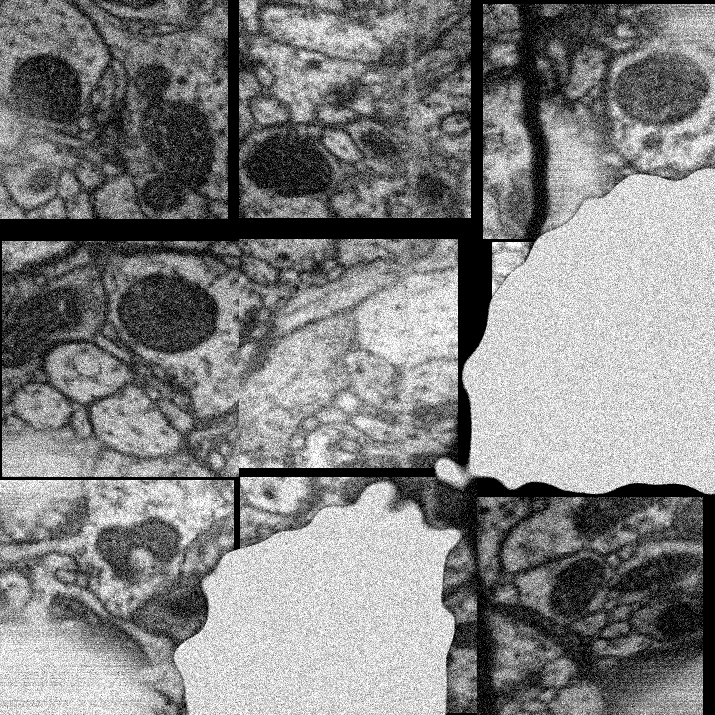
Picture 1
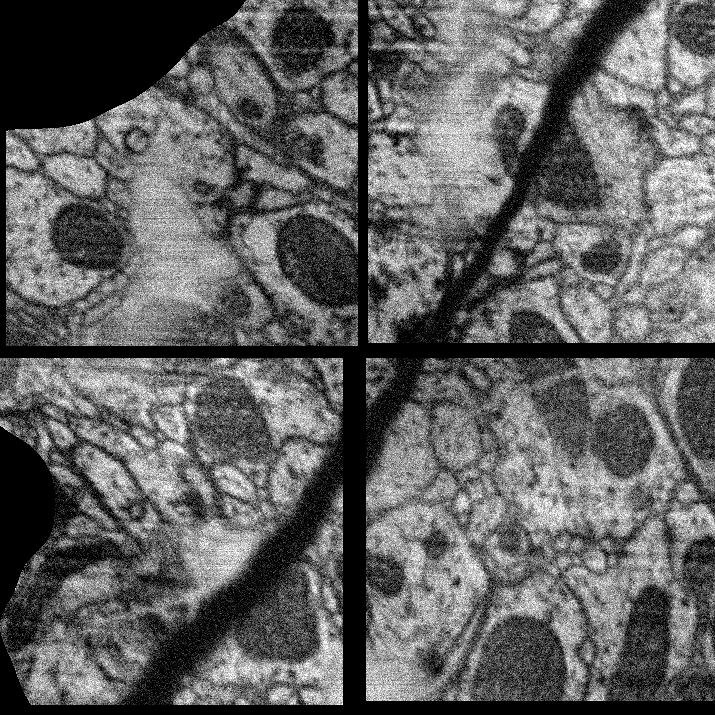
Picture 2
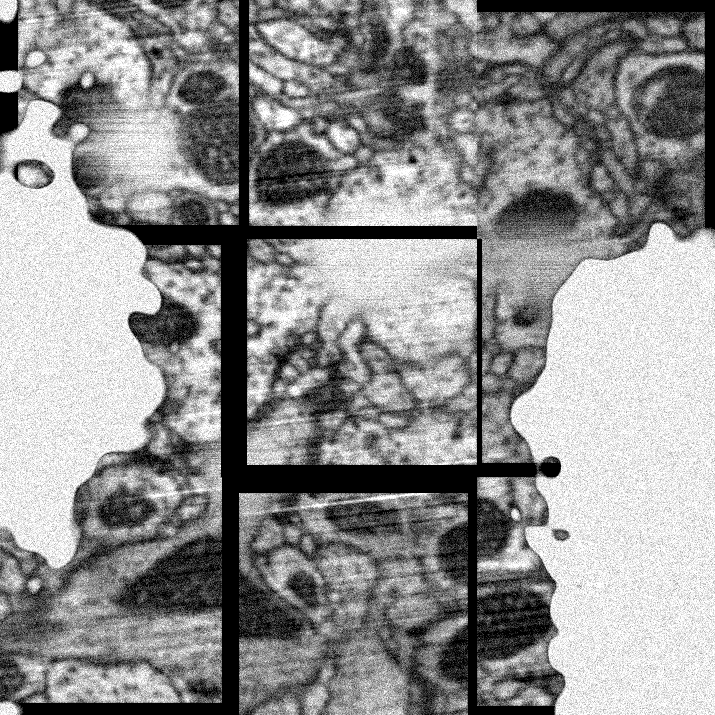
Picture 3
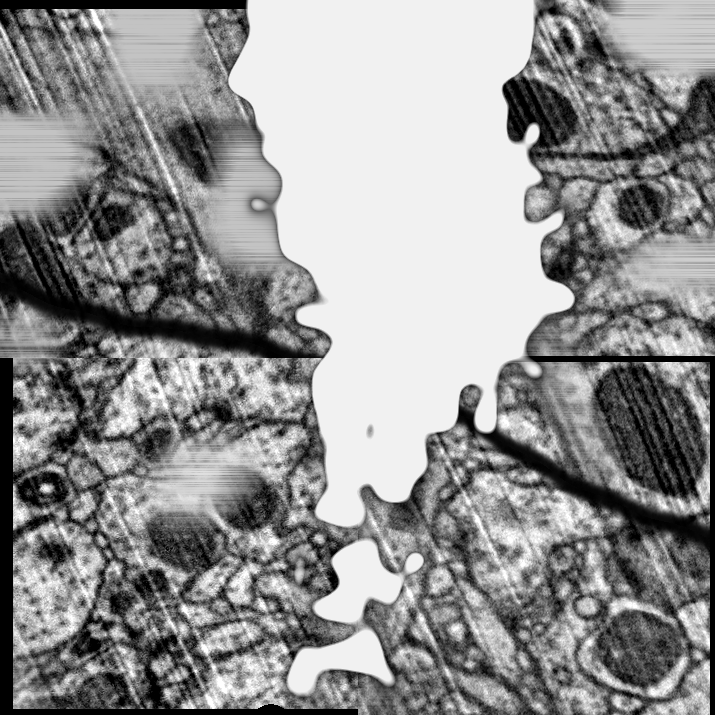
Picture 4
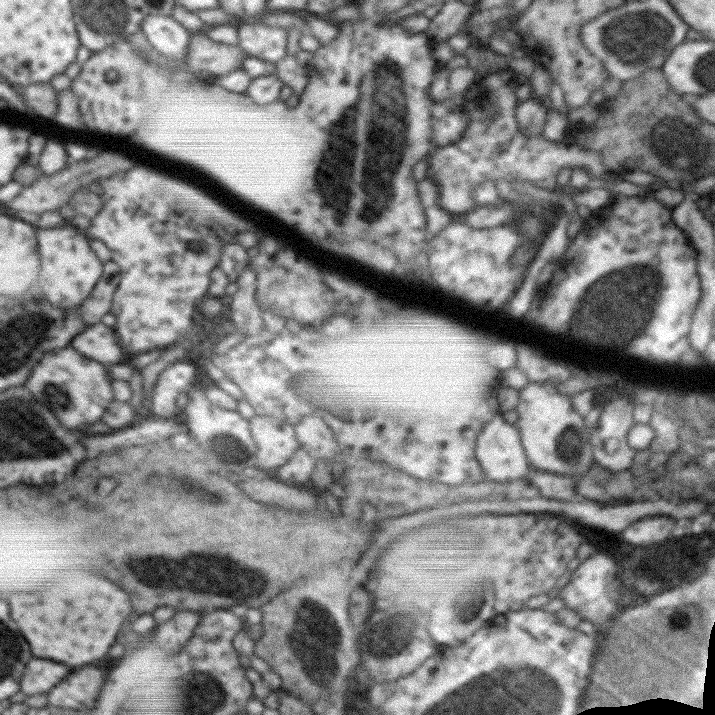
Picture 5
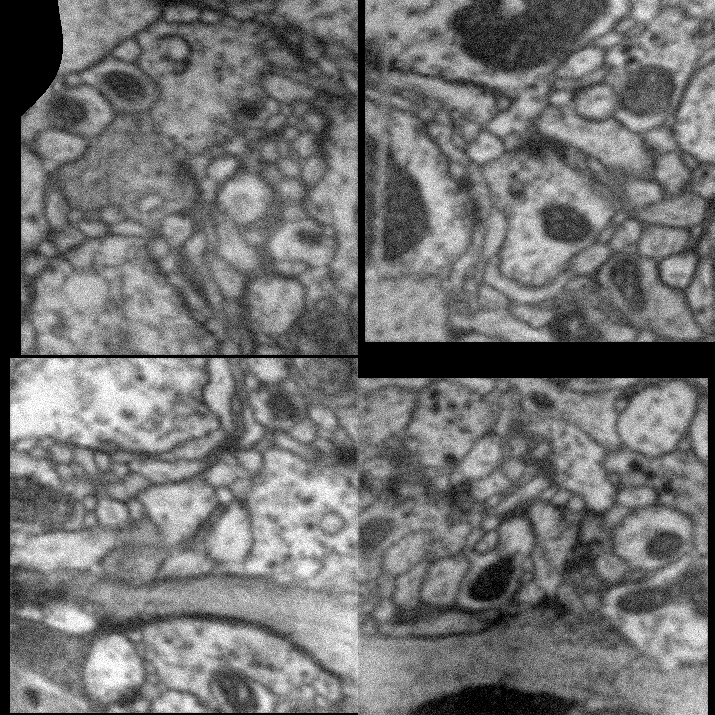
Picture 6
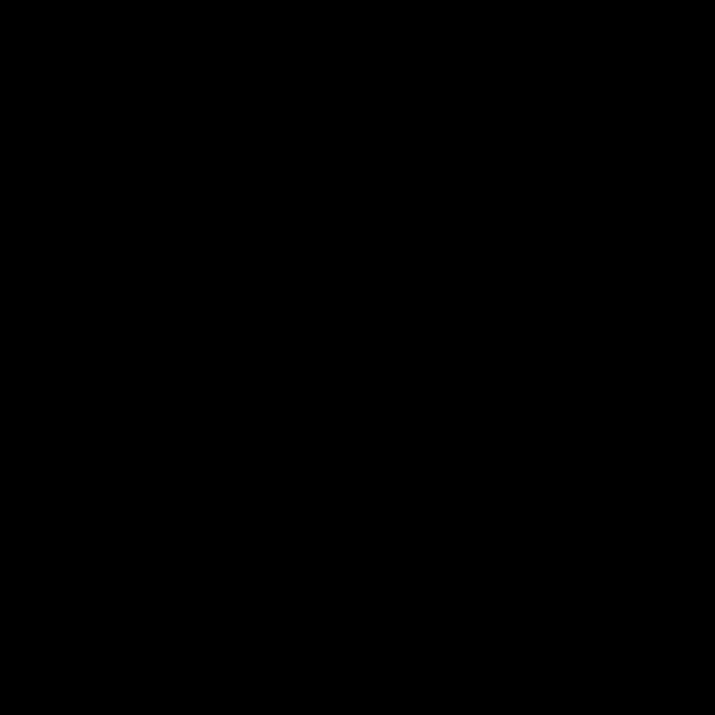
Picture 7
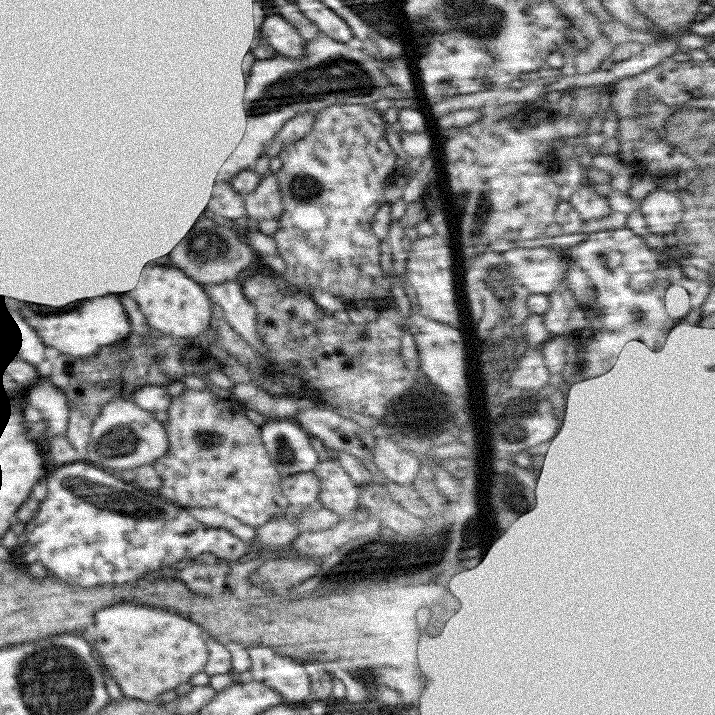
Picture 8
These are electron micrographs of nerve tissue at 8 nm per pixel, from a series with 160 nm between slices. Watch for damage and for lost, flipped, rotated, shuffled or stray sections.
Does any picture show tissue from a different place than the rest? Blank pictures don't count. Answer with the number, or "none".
none

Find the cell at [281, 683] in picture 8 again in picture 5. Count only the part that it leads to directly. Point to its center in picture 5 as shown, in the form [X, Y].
[173, 635]

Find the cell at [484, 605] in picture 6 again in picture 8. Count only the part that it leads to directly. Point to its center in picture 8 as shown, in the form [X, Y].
[287, 444]

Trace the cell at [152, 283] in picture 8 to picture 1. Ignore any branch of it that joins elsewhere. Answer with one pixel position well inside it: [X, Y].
[128, 422]

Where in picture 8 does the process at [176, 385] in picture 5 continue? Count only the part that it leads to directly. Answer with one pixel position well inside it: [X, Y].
[215, 463]

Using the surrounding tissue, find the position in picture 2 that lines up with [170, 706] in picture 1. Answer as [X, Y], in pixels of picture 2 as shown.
[631, 71]

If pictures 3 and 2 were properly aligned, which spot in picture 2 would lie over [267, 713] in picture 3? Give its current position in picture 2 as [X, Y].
[678, 177]

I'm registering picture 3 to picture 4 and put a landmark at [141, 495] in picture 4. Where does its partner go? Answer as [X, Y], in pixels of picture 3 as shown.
[179, 173]

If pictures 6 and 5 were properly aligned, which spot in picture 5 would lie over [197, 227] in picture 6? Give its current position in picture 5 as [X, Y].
[555, 172]

